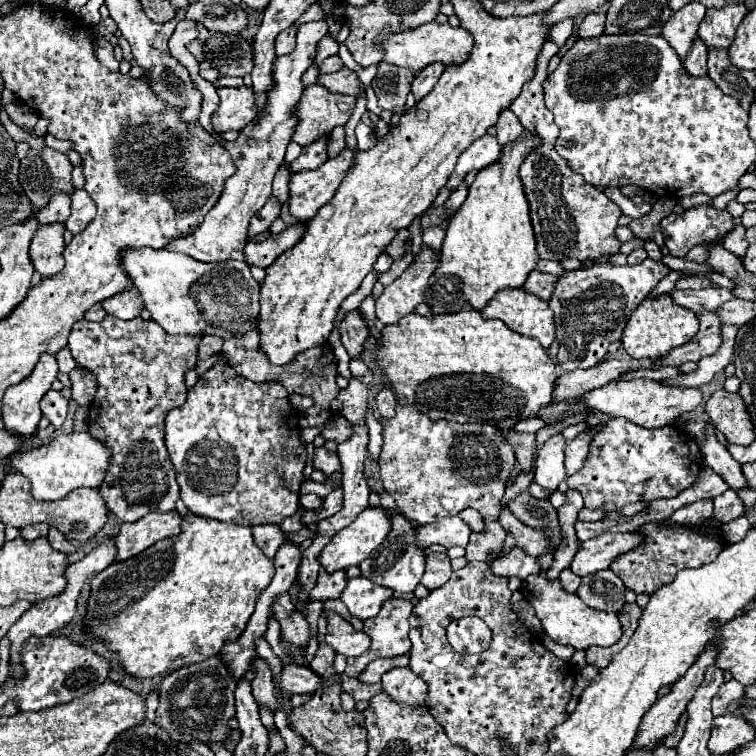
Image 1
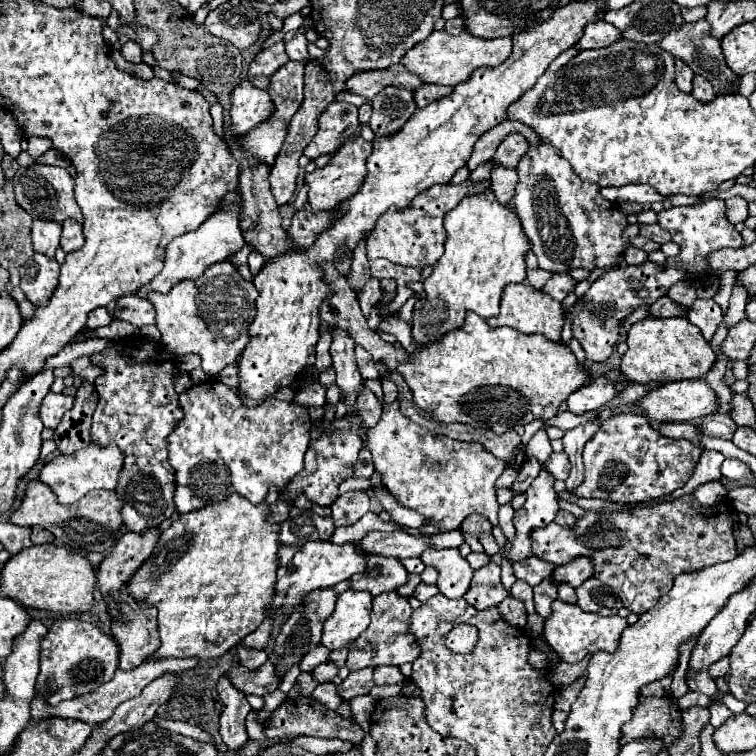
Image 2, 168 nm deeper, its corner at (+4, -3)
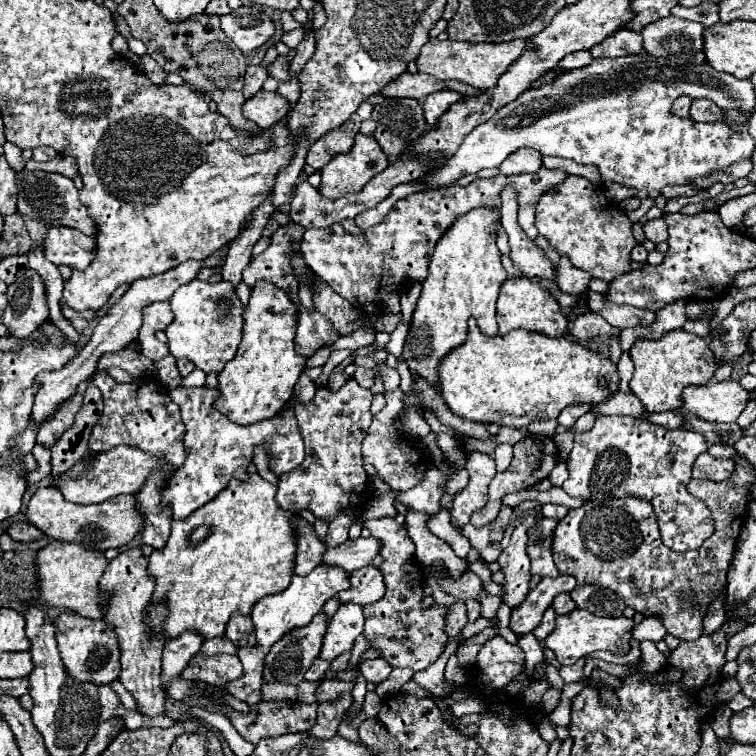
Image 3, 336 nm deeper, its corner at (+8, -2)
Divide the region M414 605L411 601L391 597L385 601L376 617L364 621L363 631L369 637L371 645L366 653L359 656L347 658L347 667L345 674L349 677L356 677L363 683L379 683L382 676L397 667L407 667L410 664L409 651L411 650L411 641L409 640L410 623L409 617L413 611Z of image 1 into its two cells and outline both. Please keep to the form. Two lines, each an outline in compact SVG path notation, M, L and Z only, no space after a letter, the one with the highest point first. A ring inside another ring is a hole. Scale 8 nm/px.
M391 597L385 601L376 617L364 621L363 631L369 637L371 645L366 653L359 656L351 656L347 658L347 667L345 674L349 677L357 677L367 665L375 659L395 658L408 654L411 650L411 641L409 640L410 623L409 617L413 611L414 605L411 601L400 599L399 597Z
M409 654L401 655L395 658L389 659L375 659L371 661L367 668L363 669L356 678L363 683L379 683L381 681L382 676L387 673L387 671L391 671L391 669L395 669L397 667L407 667L410 664Z

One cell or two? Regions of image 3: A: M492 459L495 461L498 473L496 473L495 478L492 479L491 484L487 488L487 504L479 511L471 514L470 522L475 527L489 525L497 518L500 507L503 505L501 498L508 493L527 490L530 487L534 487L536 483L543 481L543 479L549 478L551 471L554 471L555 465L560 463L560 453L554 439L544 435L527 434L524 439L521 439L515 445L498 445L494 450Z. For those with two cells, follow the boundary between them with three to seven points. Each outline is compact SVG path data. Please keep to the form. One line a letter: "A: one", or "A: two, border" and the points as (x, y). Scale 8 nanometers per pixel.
A: two, border (512, 445), (513, 454), (508, 467), (498, 472)

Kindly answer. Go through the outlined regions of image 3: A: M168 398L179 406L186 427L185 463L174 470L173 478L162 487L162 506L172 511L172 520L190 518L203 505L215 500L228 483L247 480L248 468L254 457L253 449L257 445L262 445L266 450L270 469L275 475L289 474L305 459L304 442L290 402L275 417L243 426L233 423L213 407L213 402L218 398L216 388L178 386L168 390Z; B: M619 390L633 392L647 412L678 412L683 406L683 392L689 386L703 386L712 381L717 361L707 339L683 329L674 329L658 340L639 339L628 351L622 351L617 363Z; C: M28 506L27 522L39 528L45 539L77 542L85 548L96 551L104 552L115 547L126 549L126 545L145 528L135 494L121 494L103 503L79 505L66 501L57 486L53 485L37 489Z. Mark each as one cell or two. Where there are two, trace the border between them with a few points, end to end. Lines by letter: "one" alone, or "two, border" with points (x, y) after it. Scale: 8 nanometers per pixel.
A: one
B: two, border (629, 350), (628, 353), (633, 364), (633, 372), (628, 382), (630, 391)
C: one

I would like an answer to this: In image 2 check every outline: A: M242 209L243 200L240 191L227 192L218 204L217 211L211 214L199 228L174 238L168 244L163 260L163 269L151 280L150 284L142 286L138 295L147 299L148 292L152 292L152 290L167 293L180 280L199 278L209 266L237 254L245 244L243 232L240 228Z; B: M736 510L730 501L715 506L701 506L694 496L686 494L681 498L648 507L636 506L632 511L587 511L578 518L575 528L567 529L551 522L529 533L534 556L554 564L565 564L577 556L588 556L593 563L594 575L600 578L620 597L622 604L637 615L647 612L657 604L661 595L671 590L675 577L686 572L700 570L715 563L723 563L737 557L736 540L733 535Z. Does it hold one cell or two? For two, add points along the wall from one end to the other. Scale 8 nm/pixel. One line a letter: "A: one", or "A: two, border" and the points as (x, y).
A: one
B: one

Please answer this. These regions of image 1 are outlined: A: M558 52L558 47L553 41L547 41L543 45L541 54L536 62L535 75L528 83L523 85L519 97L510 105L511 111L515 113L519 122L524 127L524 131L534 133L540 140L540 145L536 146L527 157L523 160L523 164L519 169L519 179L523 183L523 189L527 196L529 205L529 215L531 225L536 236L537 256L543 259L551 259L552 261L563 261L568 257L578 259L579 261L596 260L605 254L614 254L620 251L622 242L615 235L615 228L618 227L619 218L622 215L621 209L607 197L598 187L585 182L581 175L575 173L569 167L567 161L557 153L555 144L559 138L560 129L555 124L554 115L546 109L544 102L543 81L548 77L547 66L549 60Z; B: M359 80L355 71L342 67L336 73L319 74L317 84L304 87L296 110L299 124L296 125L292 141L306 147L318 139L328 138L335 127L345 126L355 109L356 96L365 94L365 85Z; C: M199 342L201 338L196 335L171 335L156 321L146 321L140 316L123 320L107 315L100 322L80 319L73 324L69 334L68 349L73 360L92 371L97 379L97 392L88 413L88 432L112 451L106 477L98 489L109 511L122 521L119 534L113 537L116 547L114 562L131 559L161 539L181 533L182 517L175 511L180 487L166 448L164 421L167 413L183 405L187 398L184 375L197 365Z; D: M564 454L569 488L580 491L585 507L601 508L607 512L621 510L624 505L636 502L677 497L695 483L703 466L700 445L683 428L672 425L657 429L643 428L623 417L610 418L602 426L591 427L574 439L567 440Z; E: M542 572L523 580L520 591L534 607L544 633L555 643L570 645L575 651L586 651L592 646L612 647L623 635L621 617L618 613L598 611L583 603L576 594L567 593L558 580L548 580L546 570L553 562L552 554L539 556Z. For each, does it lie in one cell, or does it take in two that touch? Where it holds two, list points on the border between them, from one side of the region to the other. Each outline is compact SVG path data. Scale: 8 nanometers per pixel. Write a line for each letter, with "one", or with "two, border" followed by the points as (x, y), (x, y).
A: one
B: two, border (317, 84), (332, 92), (355, 96)
C: two, border (174, 510), (148, 512), (132, 522), (122, 522)
D: two, border (600, 426), (588, 442), (584, 463), (567, 478)
E: one

